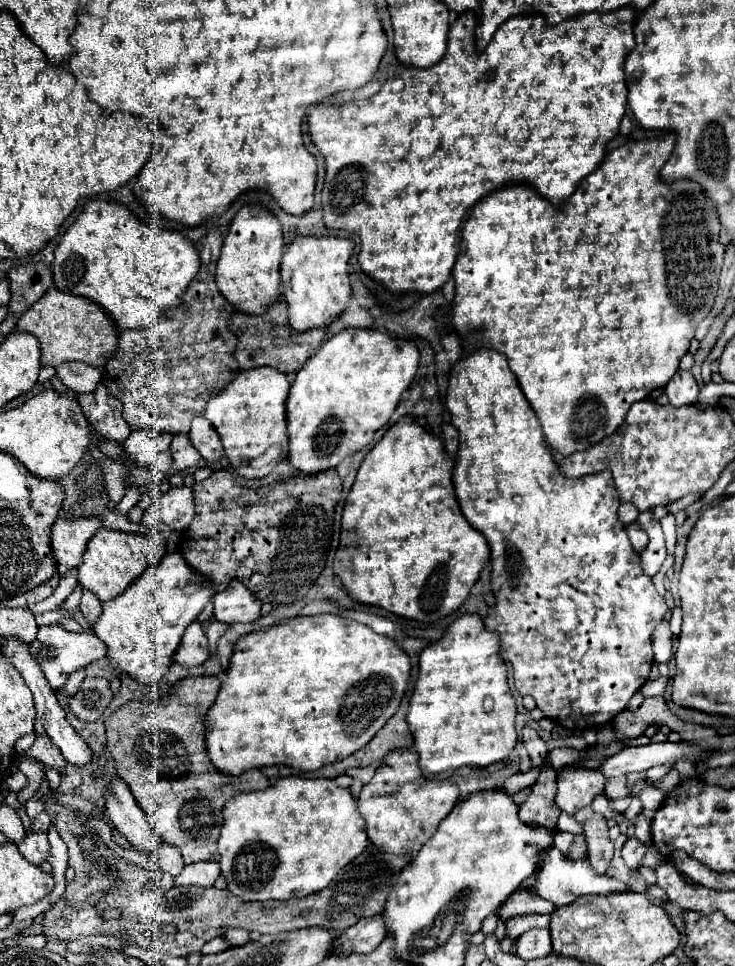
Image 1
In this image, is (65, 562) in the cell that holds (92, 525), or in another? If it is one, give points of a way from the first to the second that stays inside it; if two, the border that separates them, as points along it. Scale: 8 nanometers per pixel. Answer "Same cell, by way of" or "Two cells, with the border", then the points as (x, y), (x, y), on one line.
Same cell, by way of (75, 552), (72, 559)

